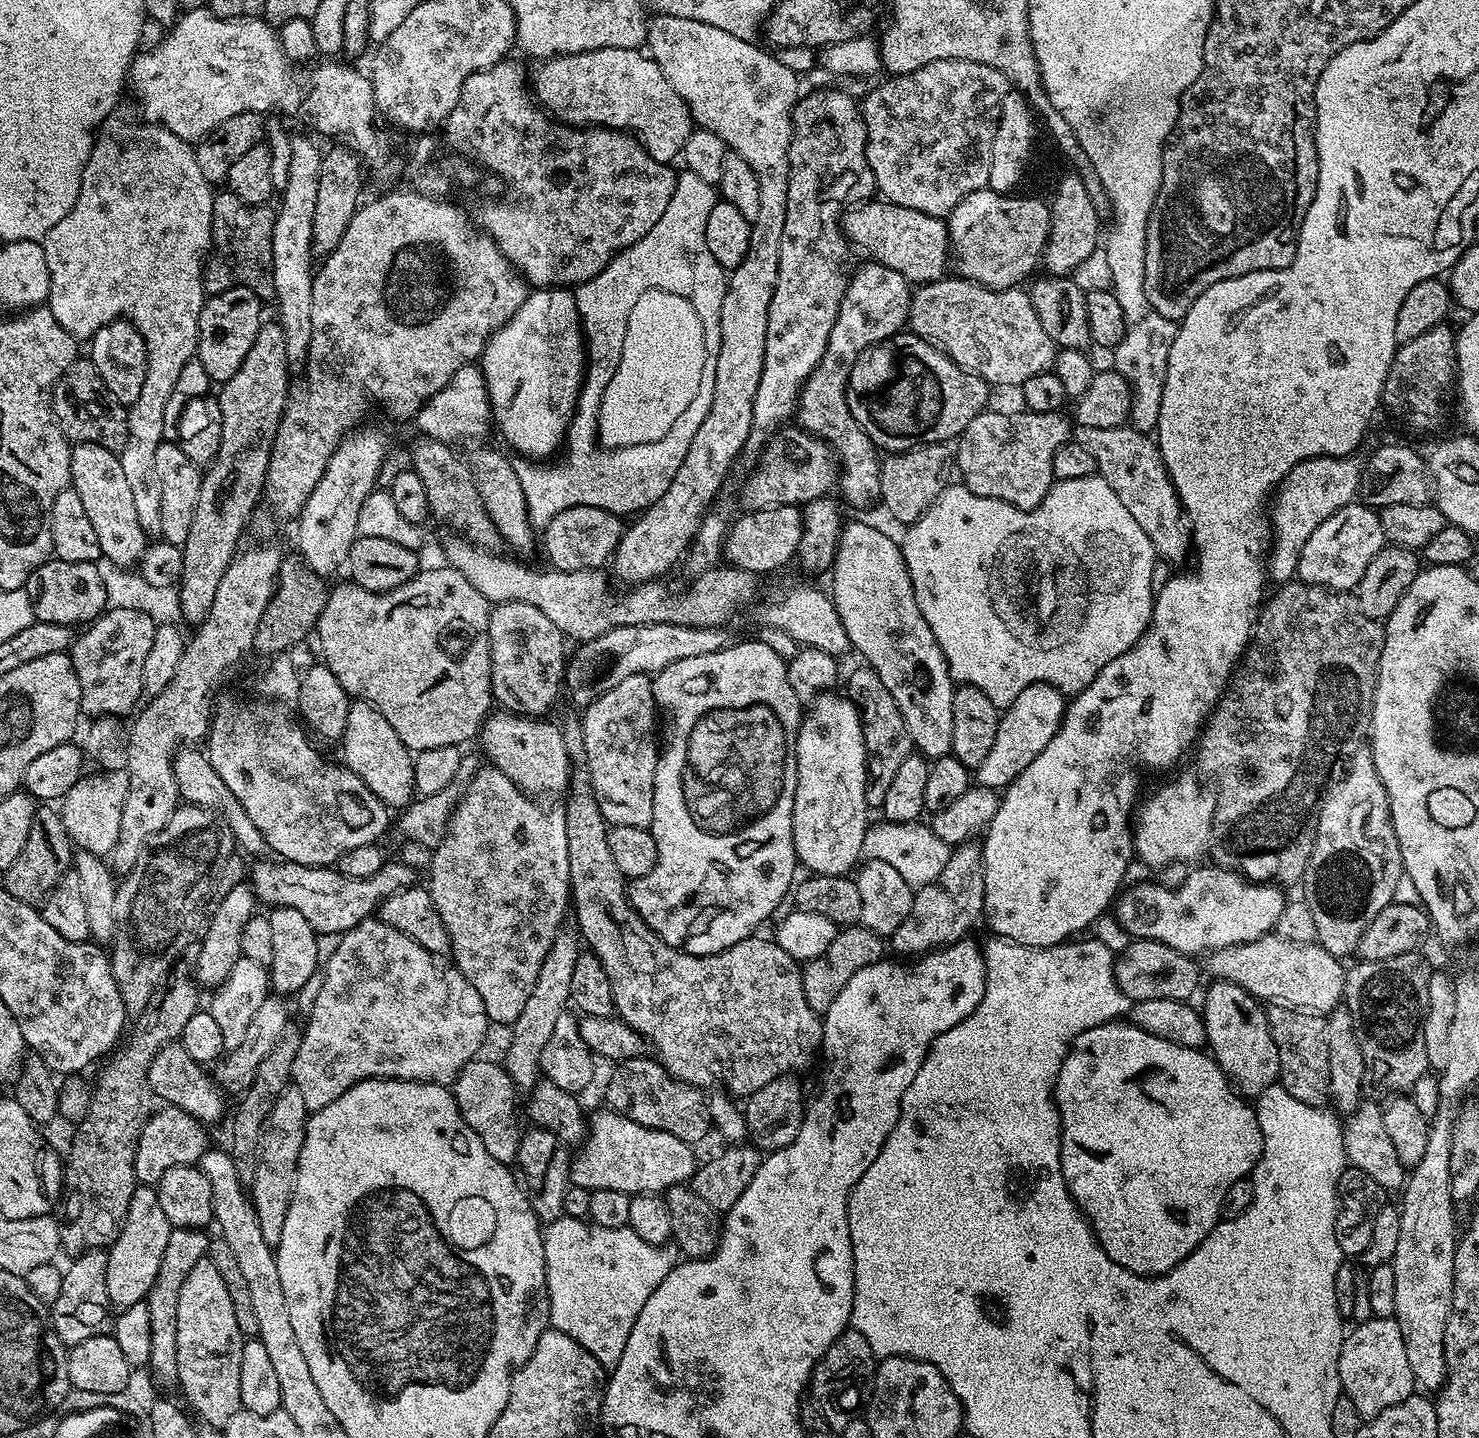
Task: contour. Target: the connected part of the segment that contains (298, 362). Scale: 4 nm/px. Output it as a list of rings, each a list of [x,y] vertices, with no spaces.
[[[292,136],[290,142],[290,174],[286,174],[286,186],[279,193],[280,209],[274,215],[274,305],[282,334],[286,334],[286,358],[292,370],[303,369],[310,350],[312,323],[310,317],[314,307],[312,301],[312,277],[314,257],[312,235],[314,234],[314,205],[318,199],[318,174],[320,173],[319,148],[313,137]]]

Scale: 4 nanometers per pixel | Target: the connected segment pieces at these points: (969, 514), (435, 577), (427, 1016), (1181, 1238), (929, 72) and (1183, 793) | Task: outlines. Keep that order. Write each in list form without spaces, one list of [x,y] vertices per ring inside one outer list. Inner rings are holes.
[[[1100,475],[1087,476],[1086,478],[1070,478],[1069,480],[1056,480],[1052,489],[1046,494],[1046,498],[1036,508],[1030,511],[1016,508],[1012,504],[1008,504],[1005,500],[995,500],[994,498],[986,498],[971,492],[963,482],[949,483],[948,487],[936,501],[929,506],[922,514],[922,518],[918,518],[914,523],[907,525],[908,532],[902,539],[902,547],[904,549],[904,561],[910,570],[910,582],[914,586],[914,598],[918,602],[918,610],[926,618],[926,622],[930,626],[930,630],[934,634],[934,638],[939,642],[942,654],[948,663],[948,672],[952,675],[953,681],[957,685],[969,684],[970,686],[978,686],[978,690],[982,690],[982,694],[986,694],[986,698],[990,698],[990,702],[994,702],[996,707],[1006,710],[1014,702],[1014,698],[1018,698],[1018,694],[1022,694],[1022,690],[1026,690],[1026,686],[1031,684],[1052,684],[1059,692],[1065,694],[1075,694],[1080,692],[1086,686],[1090,686],[1090,682],[1094,682],[1094,678],[1098,678],[1098,670],[1102,670],[1102,666],[1106,666],[1106,662],[1114,662],[1114,658],[1118,658],[1122,654],[1126,654],[1126,650],[1130,650],[1138,642],[1138,638],[1142,638],[1146,621],[1152,616],[1152,602],[1154,599],[1154,584],[1152,588],[1152,579],[1156,576],[1156,564],[1158,565],[1158,557],[1154,546],[1150,542],[1150,538],[1146,538],[1146,530],[1142,530],[1142,526],[1138,526],[1138,522],[1134,522],[1133,515],[1130,510],[1126,510],[1126,506],[1122,506],[1122,502],[1118,499],[1118,494],[1114,494],[1114,490],[1110,490],[1110,486]]]
[[[447,566],[427,568],[417,572],[414,578],[410,578],[410,582],[402,582],[402,586],[389,592],[362,590],[362,586],[351,582],[340,584],[337,588],[333,587],[328,593],[328,601],[324,603],[324,609],[314,629],[315,639],[320,639],[320,648],[324,651],[323,663],[327,664],[328,669],[334,674],[334,678],[338,678],[338,682],[342,682],[349,697],[365,700],[368,704],[374,705],[382,714],[382,718],[386,718],[386,722],[390,722],[390,726],[394,726],[394,734],[398,734],[398,738],[402,738],[404,745],[413,753],[434,750],[438,746],[450,746],[451,744],[464,746],[467,740],[475,741],[480,727],[494,708],[492,659],[488,641],[489,602],[486,598],[482,598],[482,594],[478,594],[478,590],[474,590],[474,586],[470,586],[470,582],[466,582],[466,578],[462,578],[462,574],[458,570]]]
[[[379,918],[363,920],[358,926],[354,926],[337,939],[337,950],[324,967],[325,977],[322,980],[322,990],[319,991],[314,1001],[314,1008],[306,1016],[308,1025],[306,1023],[303,1025],[302,1046],[298,1046],[298,1058],[294,1058],[292,1067],[291,1083],[302,1094],[309,1113],[322,1110],[322,1106],[330,1106],[334,1098],[346,1094],[346,1090],[350,1090],[356,1084],[361,1084],[364,1080],[425,1080],[427,1084],[451,1085],[456,1075],[471,1060],[481,1055],[480,1047],[483,1046],[484,1039],[488,1036],[488,1028],[490,1029],[486,1006],[482,1006],[482,998],[478,998],[478,990],[474,990],[474,986],[466,982],[466,978],[457,968],[448,962],[444,965],[440,963],[437,957],[430,955],[422,946],[418,946],[414,938],[406,938],[402,930],[394,930],[394,926],[386,926],[386,922],[382,922]]]
[[[1109,1022],[1086,1030],[1072,1043],[1068,1056],[1062,1062],[1056,1076],[1054,1095],[1060,1112],[1060,1145],[1062,1146],[1062,1174],[1068,1180],[1068,1189],[1076,1200],[1084,1217],[1091,1224],[1102,1250],[1126,1270],[1139,1276],[1162,1276],[1177,1268],[1188,1255],[1210,1234],[1210,1230],[1222,1219],[1222,1198],[1234,1182],[1251,1177],[1260,1156],[1264,1153],[1262,1130],[1258,1126],[1255,1107],[1241,1096],[1216,1061],[1207,1051],[1178,1046],[1148,1034],[1131,1022]]]
[[[939,60],[930,62],[913,72],[907,72],[901,76],[893,75],[884,78],[880,85],[862,100],[862,111],[864,113],[864,125],[866,126],[866,158],[870,170],[874,174],[876,191],[890,204],[906,206],[910,210],[922,210],[931,216],[947,217],[948,213],[958,206],[966,198],[966,194],[974,194],[978,190],[988,187],[990,182],[990,166],[994,158],[994,134],[998,130],[998,122],[1002,114],[1002,102],[1010,91],[1008,79],[994,66],[986,66],[982,62],[966,62],[965,60]]]
[[[1176,776],[1146,796],[1134,816],[1134,852],[1142,863],[1164,868],[1167,864],[1196,860],[1207,850],[1208,843],[1213,843],[1218,800],[1200,788],[1194,777]]]

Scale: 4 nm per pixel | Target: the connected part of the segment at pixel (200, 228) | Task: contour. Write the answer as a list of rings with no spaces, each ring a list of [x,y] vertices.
[[[120,115],[108,116],[100,124],[100,128],[96,132],[96,141],[90,150],[90,158],[82,170],[82,182],[78,190],[78,198],[74,202],[70,214],[66,214],[66,218],[62,218],[62,222],[58,222],[58,226],[54,226],[54,230],[50,230],[50,234],[46,234],[43,238],[46,270],[50,270],[50,290],[48,291],[46,306],[54,314],[54,318],[58,318],[58,326],[65,328],[71,336],[76,337],[77,341],[91,341],[92,336],[98,330],[102,330],[102,326],[123,318],[135,326],[146,342],[148,361],[146,362],[144,392],[138,394],[138,398],[134,398],[132,404],[127,405],[128,433],[126,434],[126,446],[118,455],[122,462],[122,471],[126,473],[126,483],[130,486],[130,494],[134,498],[134,510],[138,513],[138,522],[142,525],[145,534],[156,538],[160,536],[162,530],[162,485],[158,483],[158,470],[154,466],[154,457],[158,446],[165,443],[166,440],[166,436],[164,436],[166,435],[164,426],[166,402],[170,399],[174,385],[178,383],[182,366],[186,366],[186,362],[190,362],[196,355],[196,339],[200,329],[200,315],[206,299],[204,266],[212,246],[212,197],[214,188],[206,178],[202,178],[202,169],[198,167],[195,147],[189,141],[178,138],[178,134],[166,130],[160,124],[145,122],[140,118],[135,120],[132,116]]]

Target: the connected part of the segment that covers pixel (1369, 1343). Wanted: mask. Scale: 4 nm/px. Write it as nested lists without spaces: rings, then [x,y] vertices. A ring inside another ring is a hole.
[[[1373,1316],[1355,1325],[1356,1329],[1349,1331],[1342,1342],[1342,1350],[1338,1358],[1338,1378],[1343,1395],[1354,1402],[1361,1418],[1371,1418],[1382,1414],[1382,1410],[1390,1410],[1390,1406],[1398,1406],[1407,1396],[1413,1395],[1417,1387],[1416,1379],[1412,1376],[1409,1359],[1406,1358],[1406,1349],[1403,1345],[1402,1330],[1391,1316]]]

